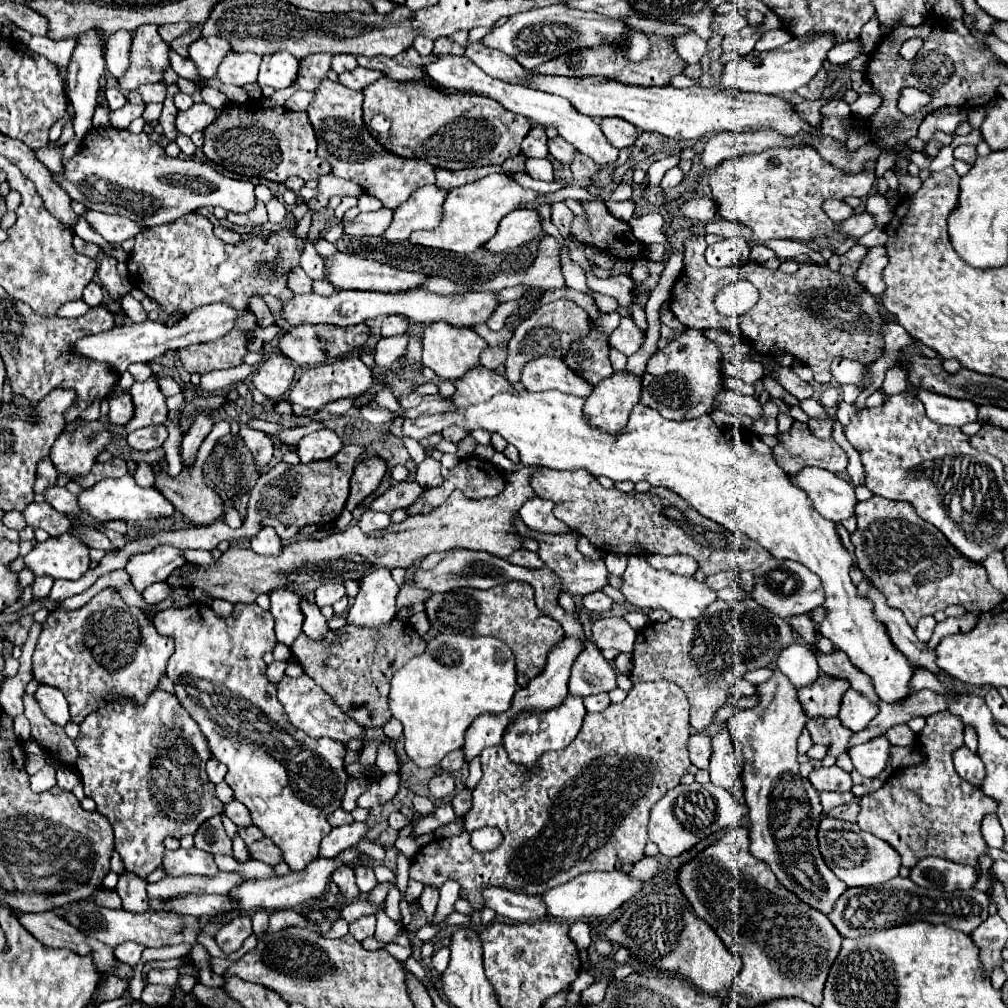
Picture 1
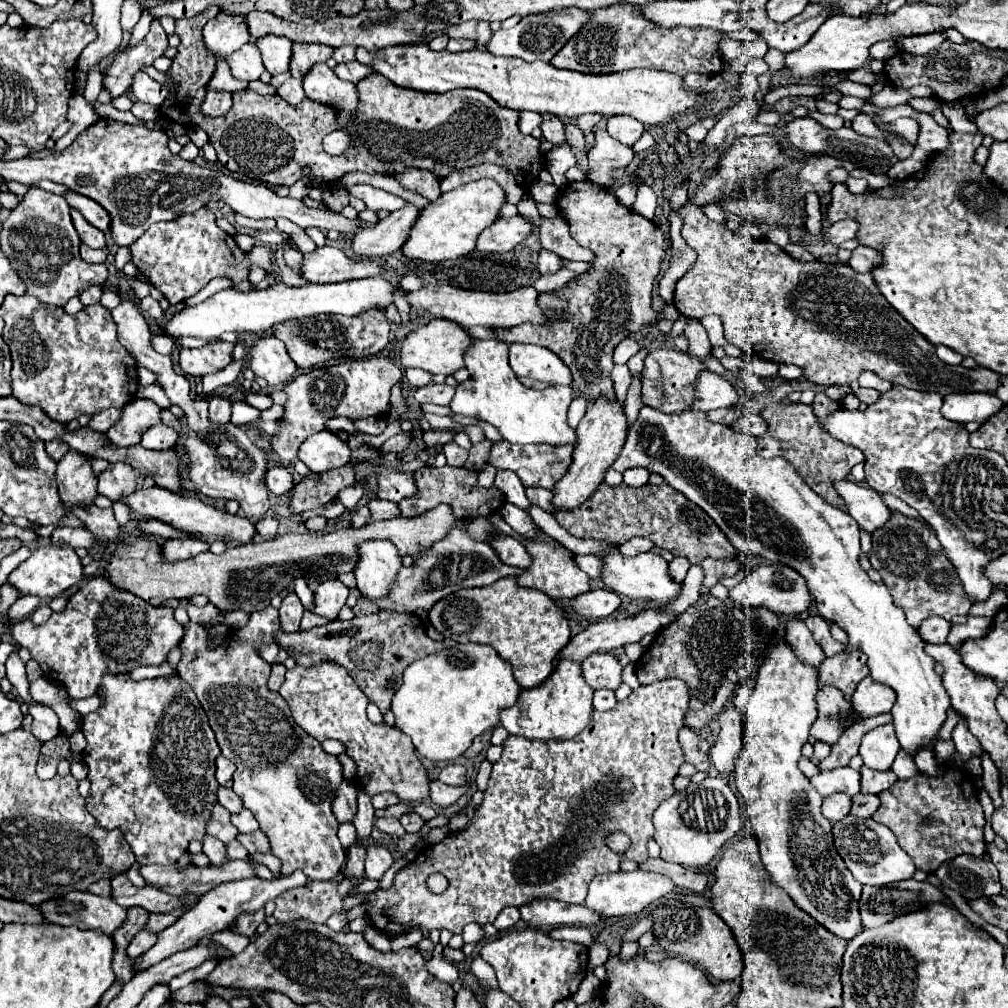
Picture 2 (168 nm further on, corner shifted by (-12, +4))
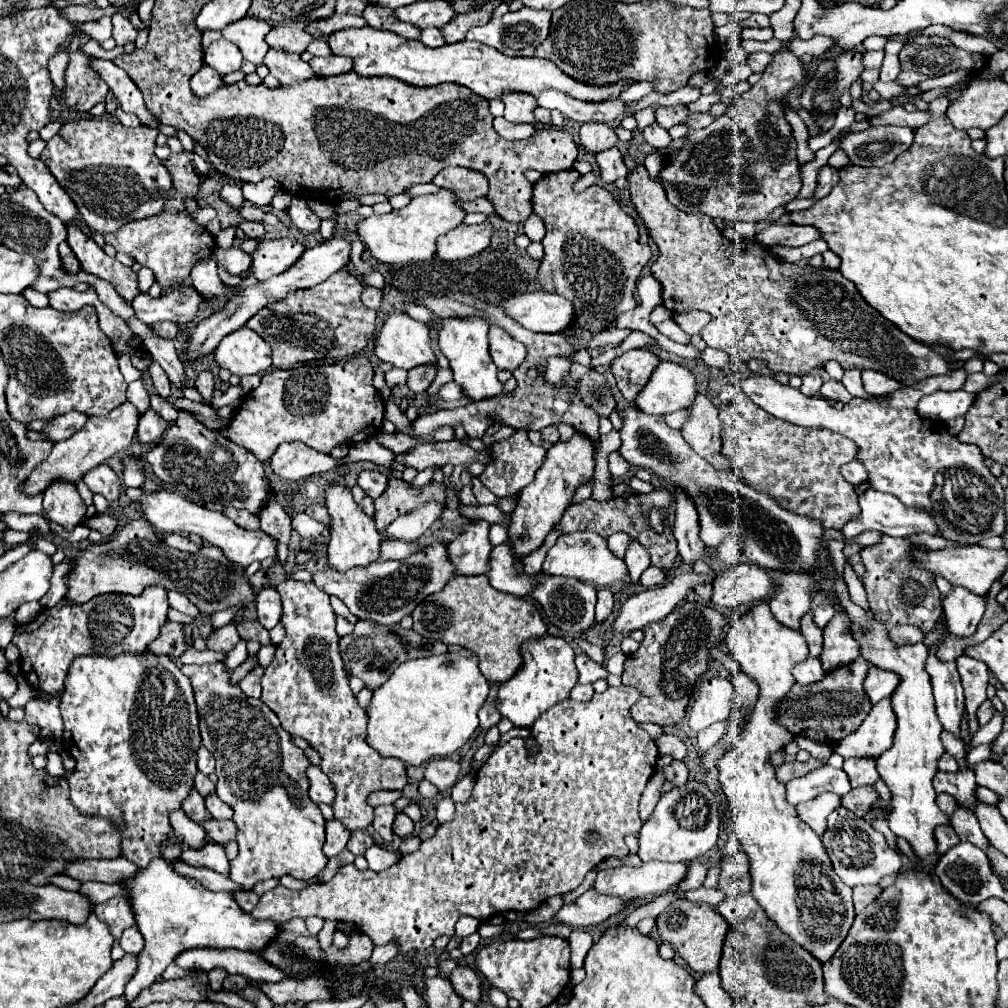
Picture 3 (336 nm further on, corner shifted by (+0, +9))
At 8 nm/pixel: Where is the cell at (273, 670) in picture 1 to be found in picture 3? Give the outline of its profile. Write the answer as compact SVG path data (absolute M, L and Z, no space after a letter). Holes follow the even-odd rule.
M256 666L238 686L244 690L246 696L252 696L252 698L260 698L262 690L260 690L260 678L264 674L264 668L262 666Z

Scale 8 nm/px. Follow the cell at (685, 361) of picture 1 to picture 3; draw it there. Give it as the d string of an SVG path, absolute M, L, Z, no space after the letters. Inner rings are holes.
M648 348L628 350L612 362L612 374L616 378L618 390L628 402L634 402L636 394L644 390L644 382L648 382L648 374L652 374L652 370L656 370L660 362L662 362L660 356Z

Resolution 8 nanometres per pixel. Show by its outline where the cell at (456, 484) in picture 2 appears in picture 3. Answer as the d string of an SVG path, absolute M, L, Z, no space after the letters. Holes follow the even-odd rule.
M390 478L386 492L374 500L376 506L376 528L384 532L392 520L400 514L410 514L412 510L428 504L428 502L446 502L446 486L440 482L428 482L422 488L404 482L402 478Z

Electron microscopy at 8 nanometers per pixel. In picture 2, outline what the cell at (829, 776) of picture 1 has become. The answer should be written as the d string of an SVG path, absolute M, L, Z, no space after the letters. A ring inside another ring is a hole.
M840 767L832 771L822 771L810 779L812 787L820 793L820 797L830 797L834 793L856 795L860 791L860 773L850 767Z

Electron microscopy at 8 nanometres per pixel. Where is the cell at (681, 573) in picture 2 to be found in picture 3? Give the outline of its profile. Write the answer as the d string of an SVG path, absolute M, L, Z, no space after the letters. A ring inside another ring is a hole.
M650 566L648 570L642 572L642 576L640 576L640 584L646 586L646 588L652 588L652 586L660 586L660 584L664 584L666 578L668 578L666 570L660 570L658 566Z

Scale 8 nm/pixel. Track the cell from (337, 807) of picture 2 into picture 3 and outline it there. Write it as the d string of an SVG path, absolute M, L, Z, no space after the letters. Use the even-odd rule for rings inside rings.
M310 766L306 770L308 778L310 778L310 798L316 804L330 804L336 798L334 786L330 782L330 778L320 770L320 766Z

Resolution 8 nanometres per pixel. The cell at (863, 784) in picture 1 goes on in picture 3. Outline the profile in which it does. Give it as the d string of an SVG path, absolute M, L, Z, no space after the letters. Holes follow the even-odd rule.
M850 758L844 762L844 772L850 778L852 788L860 788L860 786L872 786L880 776L876 774L876 760L872 758Z

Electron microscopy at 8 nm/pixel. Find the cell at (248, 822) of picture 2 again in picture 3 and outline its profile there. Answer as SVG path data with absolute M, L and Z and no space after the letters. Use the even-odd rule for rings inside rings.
M216 794L206 796L206 808L212 814L212 818L216 818L216 820L230 820L234 816L232 808L226 802L222 802Z

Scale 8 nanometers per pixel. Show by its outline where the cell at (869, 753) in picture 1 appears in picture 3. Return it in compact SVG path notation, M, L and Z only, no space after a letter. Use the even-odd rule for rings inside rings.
M884 698L872 706L862 726L836 742L832 750L844 758L880 758L880 754L892 746L894 730L896 718L890 706L890 698Z

